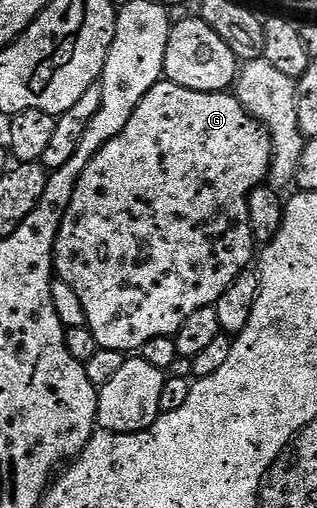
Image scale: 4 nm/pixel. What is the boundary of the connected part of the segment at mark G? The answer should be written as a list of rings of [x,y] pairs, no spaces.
[[[165,78],[159,80],[156,86],[152,86],[148,94],[144,94],[140,106],[136,106],[136,114],[128,118],[128,126],[124,126],[124,130],[120,130],[120,134],[112,138],[112,142],[103,146],[96,154],[96,158],[88,162],[84,174],[80,174],[76,190],[72,194],[72,202],[64,214],[64,222],[56,234],[54,243],[54,271],[57,279],[76,290],[76,298],[80,298],[84,305],[86,327],[92,330],[92,334],[96,334],[99,348],[127,354],[137,353],[144,346],[144,342],[152,342],[152,338],[173,338],[180,330],[180,326],[184,326],[184,321],[191,314],[196,314],[196,310],[213,308],[217,304],[220,294],[224,294],[224,290],[228,290],[234,279],[247,271],[255,259],[256,241],[248,218],[248,198],[252,190],[267,183],[272,162],[273,143],[269,133],[259,120],[246,113],[237,95],[229,91],[188,90]]]

